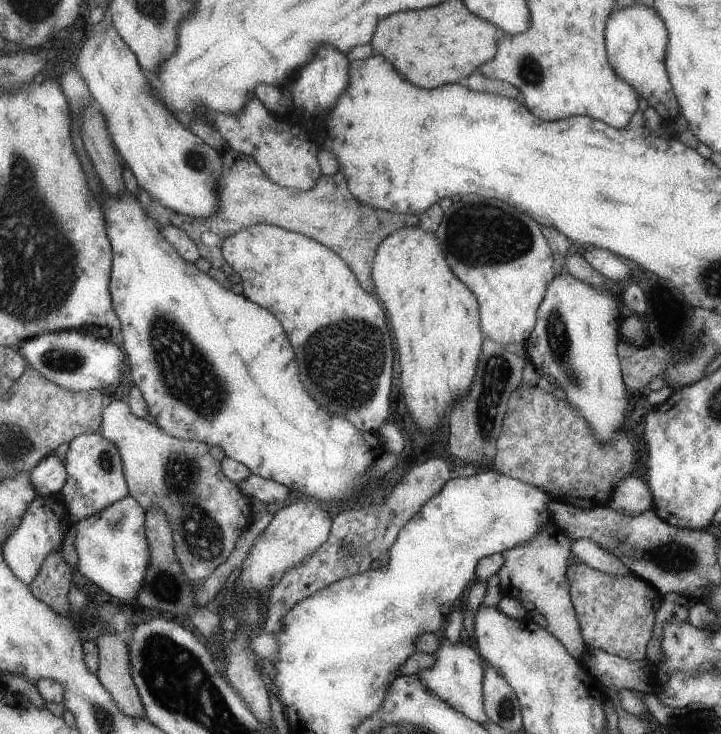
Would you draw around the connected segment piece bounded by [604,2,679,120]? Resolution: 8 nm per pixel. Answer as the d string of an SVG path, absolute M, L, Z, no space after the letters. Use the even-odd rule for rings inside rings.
M636 2L628 8L618 8L609 16L608 28L604 35L604 45L608 53L609 64L613 72L621 77L646 100L646 106L653 107L660 119L679 116L675 108L676 95L668 79L664 58L668 48L668 30L660 15L651 8ZM673 108L673 112L669 112Z

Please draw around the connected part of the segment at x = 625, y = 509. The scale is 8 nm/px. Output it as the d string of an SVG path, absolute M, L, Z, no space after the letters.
M629 474L616 484L607 504L603 504L603 507L612 508L615 512L635 515L651 509L651 504L653 504L653 498L647 483Z

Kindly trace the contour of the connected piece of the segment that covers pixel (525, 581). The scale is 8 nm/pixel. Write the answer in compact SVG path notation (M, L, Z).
M547 522L531 540L501 553L504 561L496 574L500 578L499 590L502 596L531 602L535 612L539 612L547 621L548 632L580 662L587 644L580 633L579 618L569 596L568 578L565 576L571 542L553 522Z

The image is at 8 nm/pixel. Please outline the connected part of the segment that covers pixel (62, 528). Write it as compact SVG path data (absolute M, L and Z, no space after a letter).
M36 494L23 518L19 520L17 528L1 544L1 548L4 548L5 564L12 570L13 576L28 585L37 574L45 556L60 550L69 523L67 514L59 510L58 495L43 497Z

